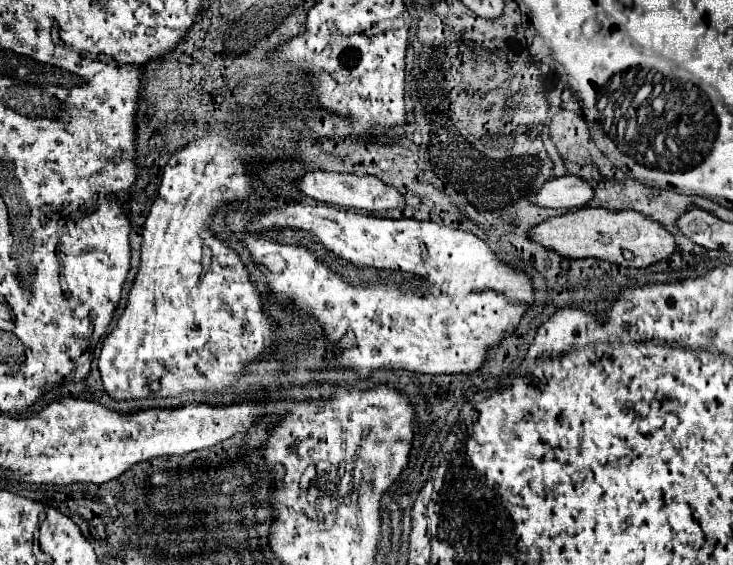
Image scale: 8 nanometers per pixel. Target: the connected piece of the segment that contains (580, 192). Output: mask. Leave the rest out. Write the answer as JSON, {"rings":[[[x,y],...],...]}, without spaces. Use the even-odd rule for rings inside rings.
{"rings":[[[561,176],[545,182],[537,194],[529,196],[529,200],[537,206],[575,210],[589,206],[589,202],[593,200],[593,186],[577,176]]]}

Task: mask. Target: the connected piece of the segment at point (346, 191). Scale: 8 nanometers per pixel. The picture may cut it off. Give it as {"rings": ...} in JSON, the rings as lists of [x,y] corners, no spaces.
{"rings":[[[309,172],[301,178],[297,184],[299,190],[303,190],[307,196],[315,198],[317,202],[323,202],[327,206],[337,206],[337,208],[347,208],[347,210],[363,210],[363,212],[385,212],[385,210],[395,210],[403,208],[407,202],[399,190],[393,186],[385,184],[377,176],[355,176],[355,174],[329,174],[329,172]]]}

